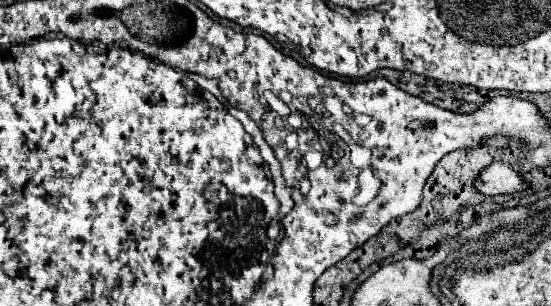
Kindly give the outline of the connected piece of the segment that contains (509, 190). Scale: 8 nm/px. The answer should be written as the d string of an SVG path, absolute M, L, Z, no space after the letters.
M497 160L485 166L475 178L473 186L477 188L479 194L485 194L485 196L517 194L529 188L523 176L515 168L511 168L509 162L503 162L503 160Z

